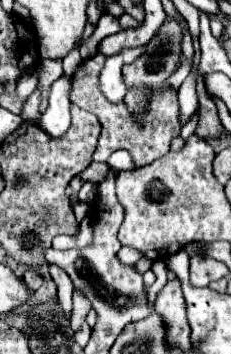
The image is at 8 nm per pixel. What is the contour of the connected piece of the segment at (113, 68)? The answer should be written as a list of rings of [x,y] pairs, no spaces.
[[[137,47],[137,49],[125,49],[121,51],[119,55],[113,55],[113,57],[107,57],[105,61],[105,67],[101,71],[101,91],[105,93],[105,97],[113,103],[119,103],[123,101],[125,93],[127,93],[127,87],[121,79],[121,67],[125,63],[131,63],[135,61],[145,49],[143,47]]]

